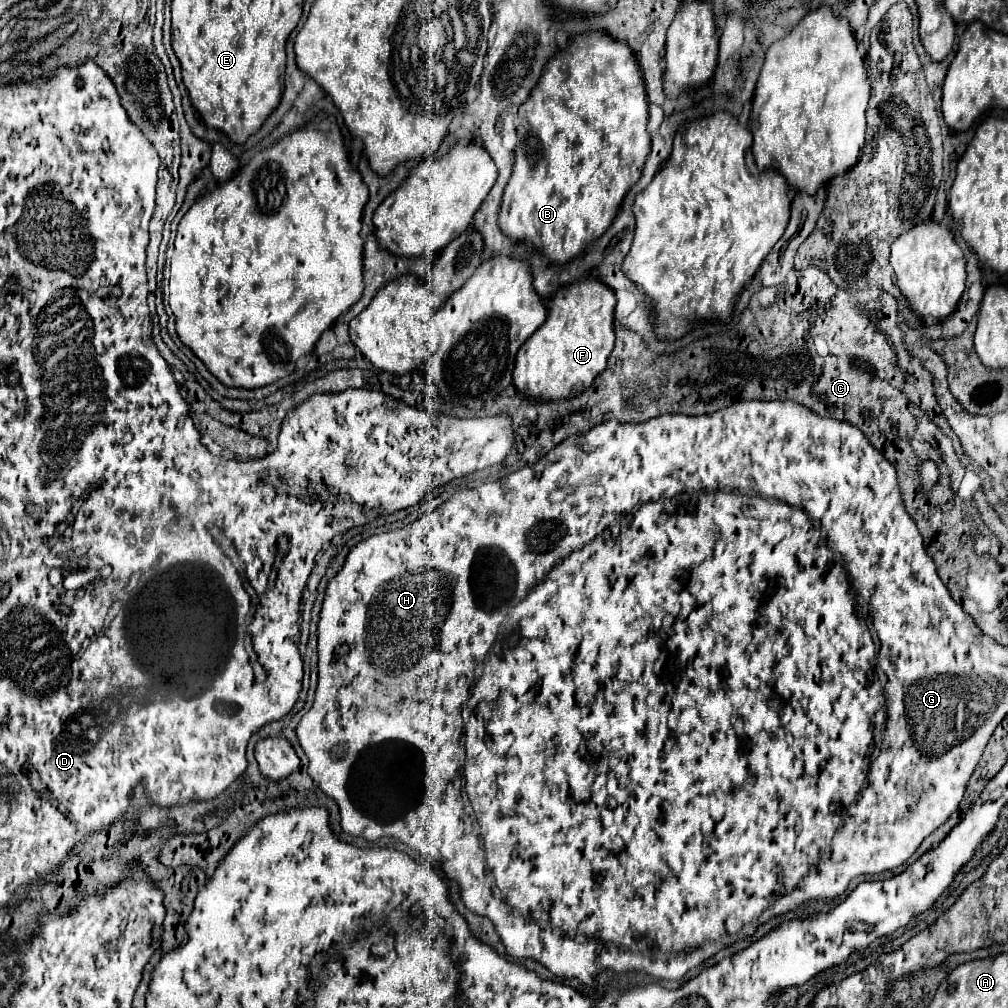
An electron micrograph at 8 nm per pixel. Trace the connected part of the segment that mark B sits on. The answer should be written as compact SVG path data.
M590 31L590 33L576 35L572 39L572 43L564 51L554 55L546 63L538 85L534 87L534 91L530 93L526 103L520 107L518 115L522 115L522 119L520 119L520 127L518 127L516 163L514 163L512 177L510 177L510 181L508 181L506 189L504 189L504 195L502 195L500 229L506 235L510 235L510 239L518 239L518 241L528 239L528 241L532 241L550 261L568 263L570 259L578 257L586 249L586 245L590 241L598 239L612 225L624 195L642 177L642 167L644 167L646 155L650 153L650 135L646 131L646 125L648 125L648 99L646 99L646 89L644 89L644 83L642 83L642 71L638 67L636 55L630 51L630 47L626 47L626 43L622 43L618 39L612 39L610 35L600 33L600 31Z

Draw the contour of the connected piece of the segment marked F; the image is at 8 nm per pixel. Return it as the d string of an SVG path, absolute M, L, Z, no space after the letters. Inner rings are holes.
M578 279L558 289L548 305L548 317L534 335L520 347L514 367L514 385L526 397L536 399L570 399L580 395L606 369L606 359L614 347L614 291L600 279Z

